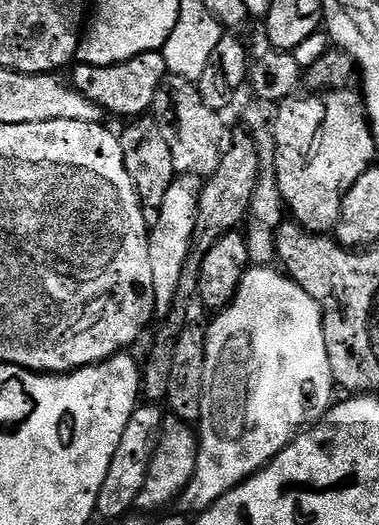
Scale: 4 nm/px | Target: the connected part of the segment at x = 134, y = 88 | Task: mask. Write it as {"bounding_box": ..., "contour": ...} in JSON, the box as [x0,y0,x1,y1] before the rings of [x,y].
{"bounding_box":[70,52,169,119],"contour":[[[163,52],[143,53],[129,61],[117,65],[81,65],[77,64],[70,74],[72,86],[90,103],[94,103],[105,114],[124,119],[136,119],[147,114],[154,103],[154,95],[158,95],[158,87],[162,87],[164,78],[169,76]]]}

